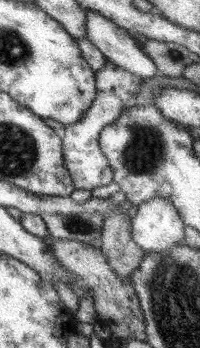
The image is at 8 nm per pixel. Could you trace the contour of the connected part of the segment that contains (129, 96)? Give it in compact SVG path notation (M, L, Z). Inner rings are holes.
M108 61L106 67L94 71L96 78L95 99L86 114L74 123L65 127L61 136L62 153L66 170L74 185L74 189L89 189L104 187L114 181L114 171L111 170L108 159L100 148L99 136L102 131L112 123L115 123L126 108L135 106L135 96L140 84L146 79L124 71L122 68Z

